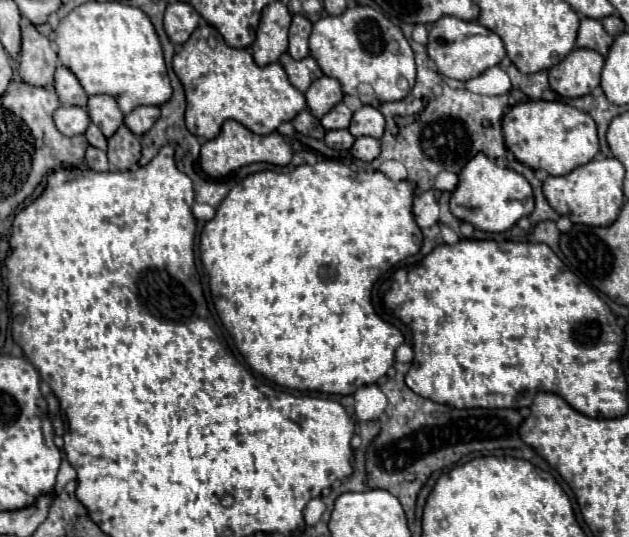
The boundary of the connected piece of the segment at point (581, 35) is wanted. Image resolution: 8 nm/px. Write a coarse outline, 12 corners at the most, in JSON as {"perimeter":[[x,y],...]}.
{"perimeter":[[583,19],[577,47],[607,55],[613,37],[597,19]]}

